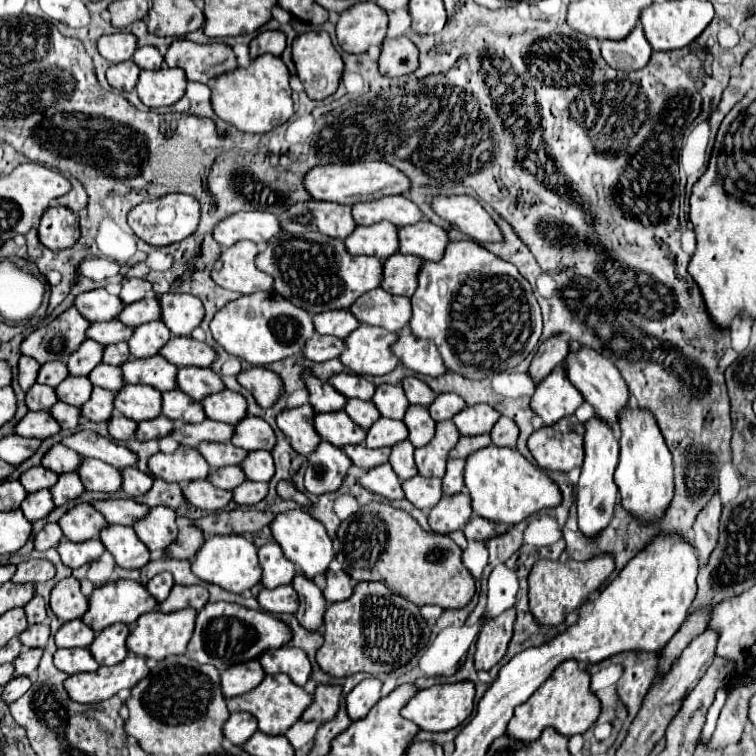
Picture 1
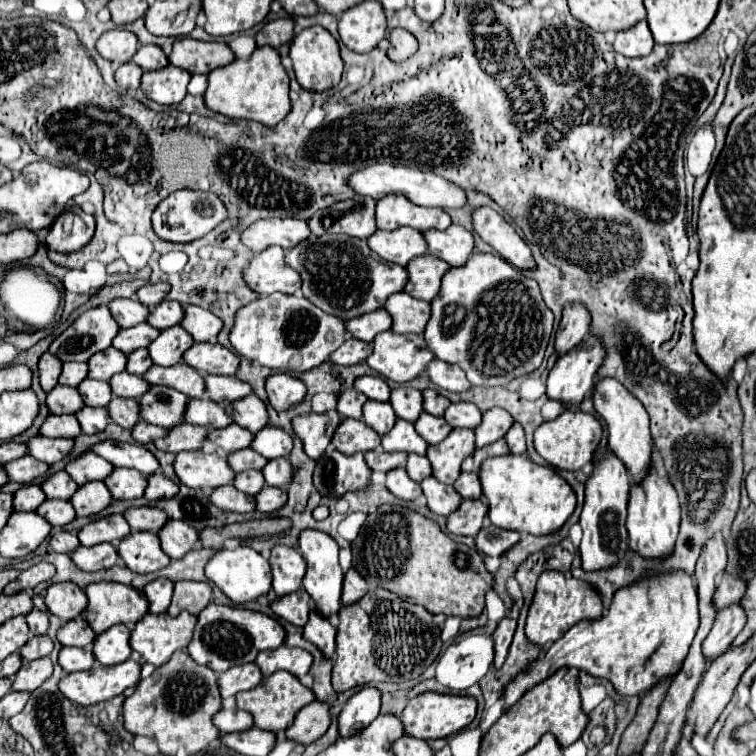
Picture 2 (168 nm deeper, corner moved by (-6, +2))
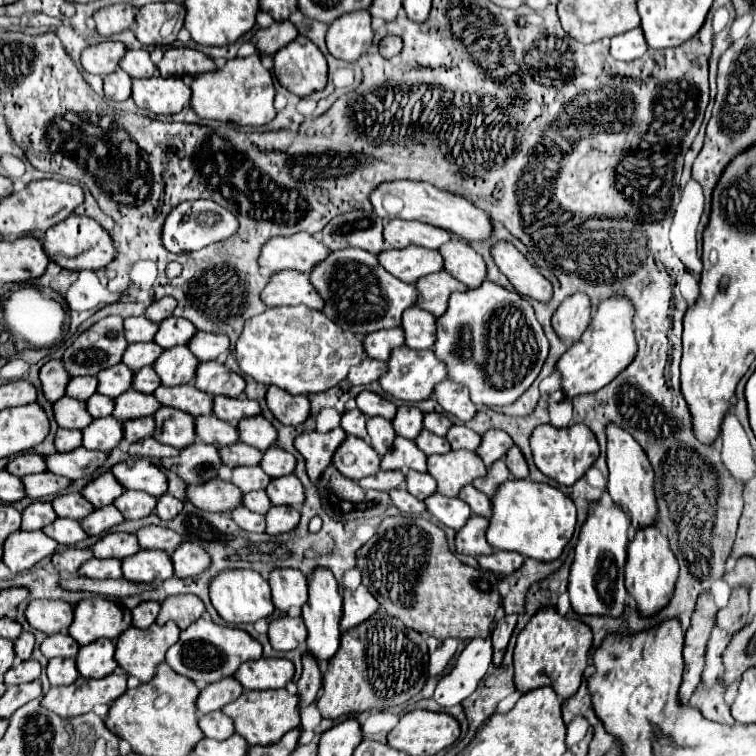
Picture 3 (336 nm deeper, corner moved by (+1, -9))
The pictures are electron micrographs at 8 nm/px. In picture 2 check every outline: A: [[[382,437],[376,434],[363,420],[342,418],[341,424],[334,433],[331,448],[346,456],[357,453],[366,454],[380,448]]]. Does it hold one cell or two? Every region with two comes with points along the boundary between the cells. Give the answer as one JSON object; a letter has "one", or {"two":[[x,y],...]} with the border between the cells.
{"A":"one"}

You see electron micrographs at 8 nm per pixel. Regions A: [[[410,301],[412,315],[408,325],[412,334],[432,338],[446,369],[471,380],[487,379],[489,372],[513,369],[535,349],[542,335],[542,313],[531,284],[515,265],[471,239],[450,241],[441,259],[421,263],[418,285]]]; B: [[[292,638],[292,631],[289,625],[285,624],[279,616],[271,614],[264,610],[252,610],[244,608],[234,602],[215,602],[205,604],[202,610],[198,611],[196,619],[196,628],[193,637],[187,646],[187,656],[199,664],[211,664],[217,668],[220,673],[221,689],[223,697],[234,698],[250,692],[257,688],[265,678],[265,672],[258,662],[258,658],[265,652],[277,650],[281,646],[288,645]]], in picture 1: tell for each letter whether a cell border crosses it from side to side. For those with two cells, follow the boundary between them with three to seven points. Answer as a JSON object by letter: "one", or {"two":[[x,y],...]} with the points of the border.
{"A":"one","B":{"two":[[257,659],[248,659],[235,665],[230,665],[220,673]]}}

